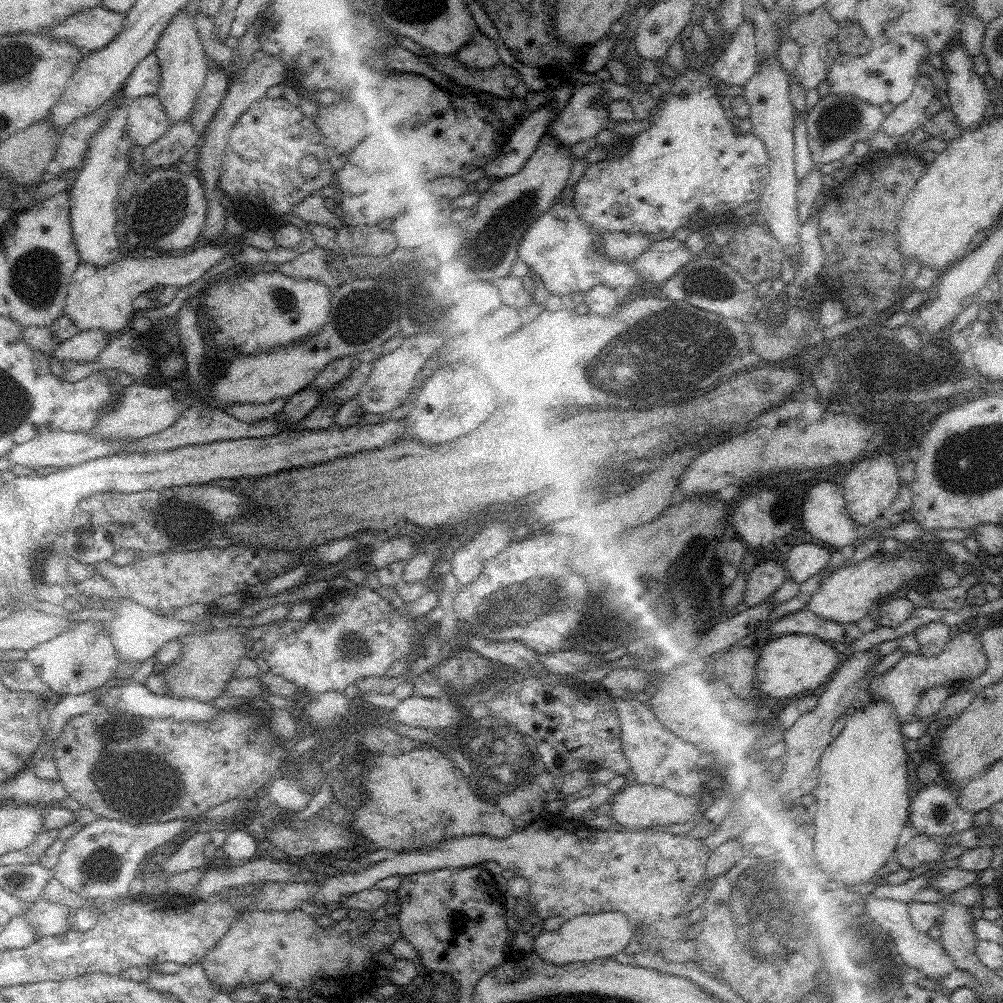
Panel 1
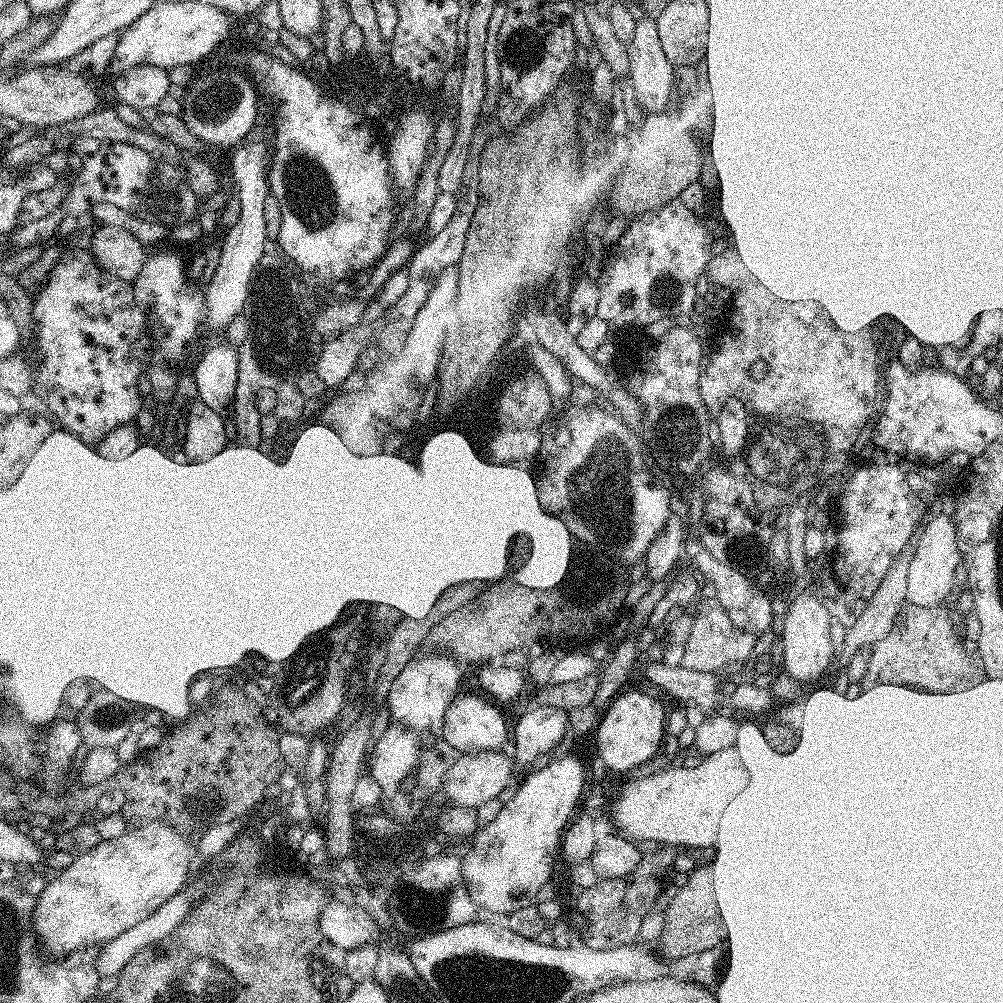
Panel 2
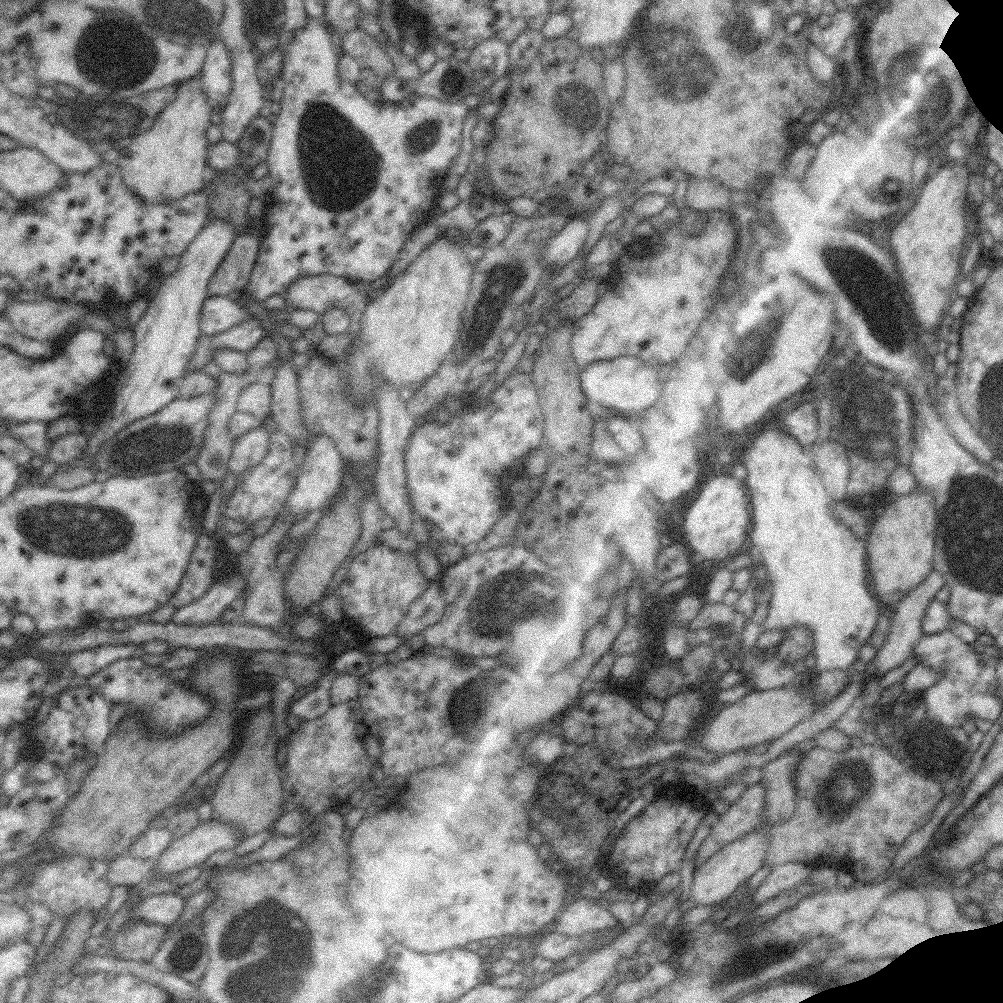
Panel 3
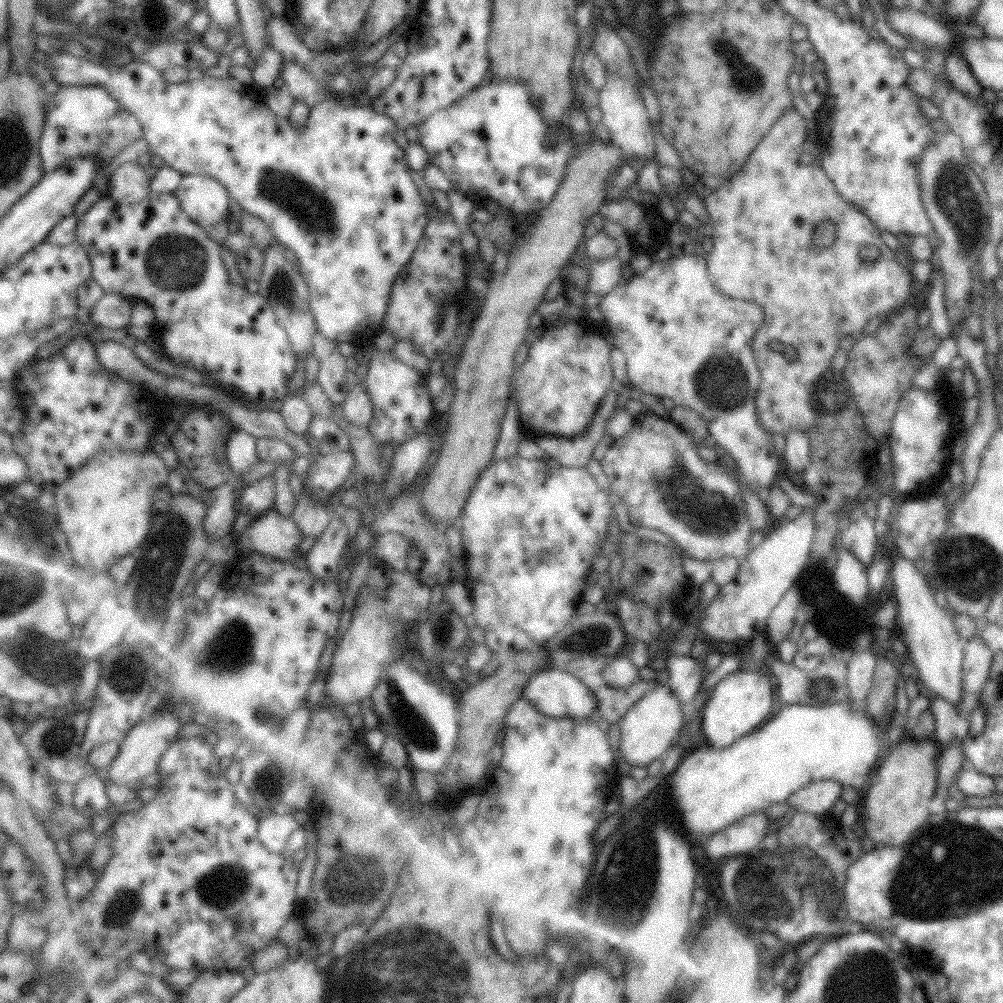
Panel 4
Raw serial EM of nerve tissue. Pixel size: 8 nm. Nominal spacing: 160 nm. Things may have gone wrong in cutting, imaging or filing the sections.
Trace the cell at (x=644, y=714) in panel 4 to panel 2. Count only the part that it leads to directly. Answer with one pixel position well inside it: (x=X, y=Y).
(x=479, y=777)

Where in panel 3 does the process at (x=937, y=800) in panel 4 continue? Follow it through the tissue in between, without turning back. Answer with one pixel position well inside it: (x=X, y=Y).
(x=906, y=632)

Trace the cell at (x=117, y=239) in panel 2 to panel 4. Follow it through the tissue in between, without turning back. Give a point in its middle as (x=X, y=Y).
(x=115, y=311)

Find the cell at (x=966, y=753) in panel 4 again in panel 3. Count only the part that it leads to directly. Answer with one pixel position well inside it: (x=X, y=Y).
(x=965, y=675)

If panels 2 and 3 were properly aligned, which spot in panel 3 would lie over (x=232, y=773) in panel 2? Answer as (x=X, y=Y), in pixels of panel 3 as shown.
(x=566, y=152)

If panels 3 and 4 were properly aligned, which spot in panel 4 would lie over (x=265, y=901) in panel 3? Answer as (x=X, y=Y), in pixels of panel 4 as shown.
(x=705, y=90)

